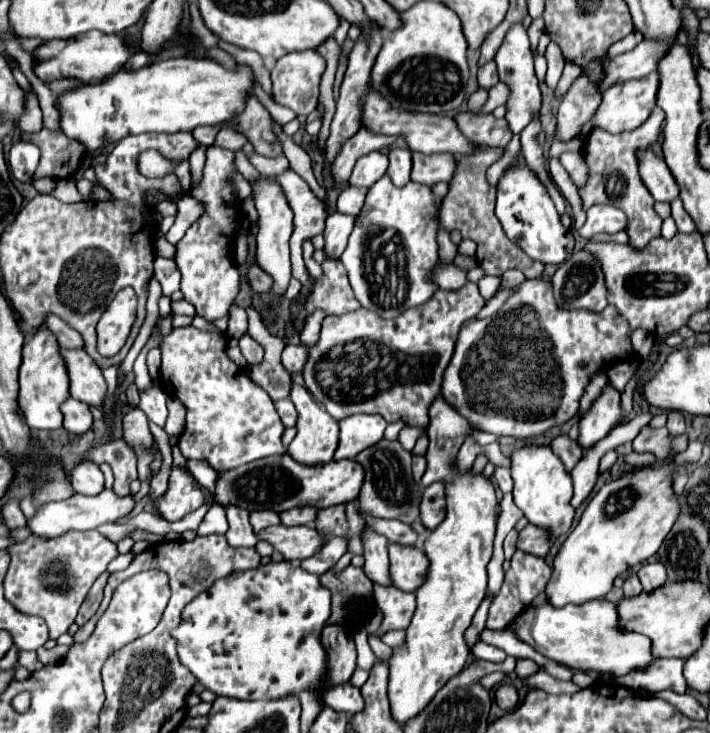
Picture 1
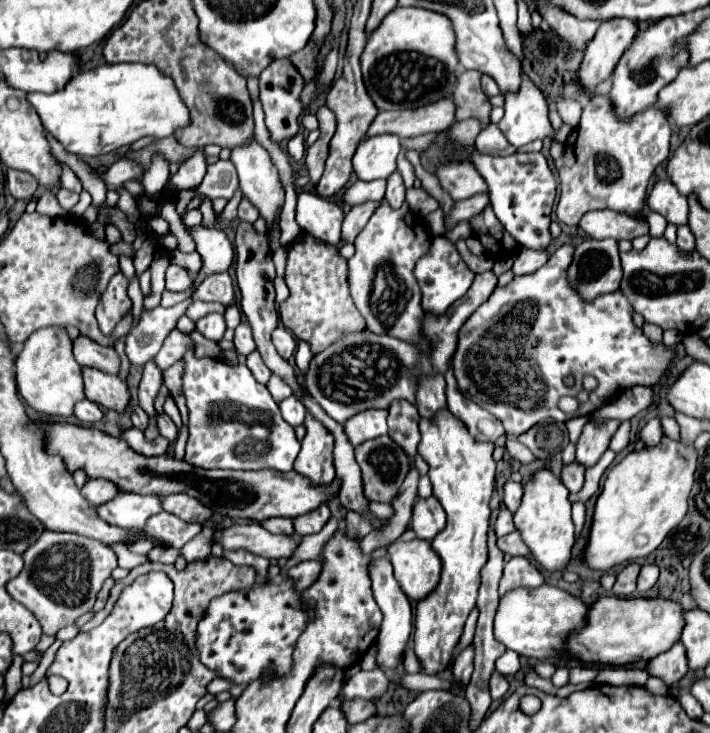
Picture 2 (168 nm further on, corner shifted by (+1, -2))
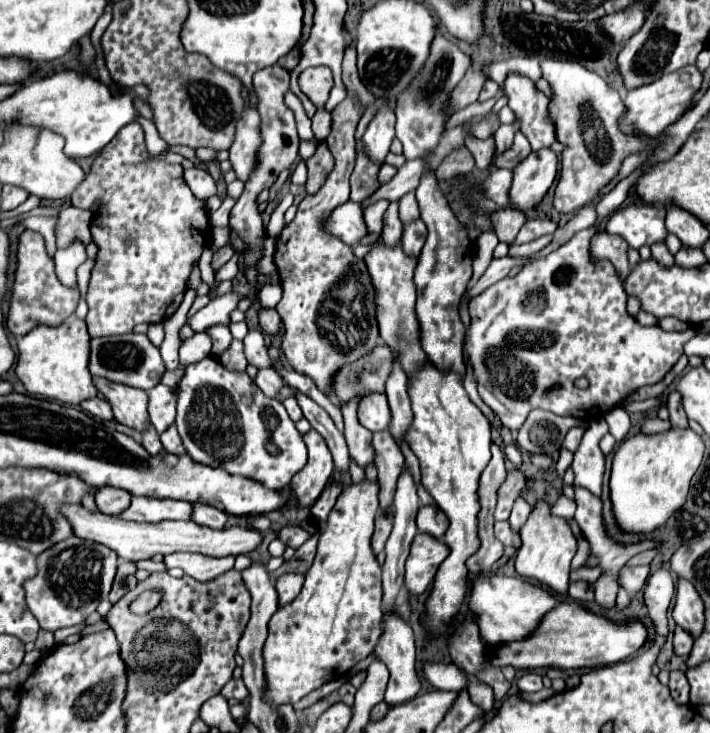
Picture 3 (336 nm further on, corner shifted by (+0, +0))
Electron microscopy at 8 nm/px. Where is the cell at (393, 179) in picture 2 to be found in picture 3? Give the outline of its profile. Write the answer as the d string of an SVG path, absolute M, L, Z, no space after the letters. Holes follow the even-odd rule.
M392 202L390 208L384 214L382 238L384 238L386 246L398 246L400 244L400 236L402 236L402 222L398 218L398 202Z

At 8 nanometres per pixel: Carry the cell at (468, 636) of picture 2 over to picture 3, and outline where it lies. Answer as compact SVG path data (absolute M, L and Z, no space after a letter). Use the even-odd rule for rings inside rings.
M470 676L468 680L470 680L470 686L468 686L470 700L472 700L476 706L480 706L484 712L492 710L492 706L494 706L494 694L492 694L492 688L486 686L484 682L480 682L480 680L474 678L474 676Z

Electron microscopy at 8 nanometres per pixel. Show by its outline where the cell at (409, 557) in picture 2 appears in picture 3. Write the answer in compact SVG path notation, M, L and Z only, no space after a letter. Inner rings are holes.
M416 534L406 560L406 588L412 594L422 594L434 580L438 566L448 556L448 546L430 534Z

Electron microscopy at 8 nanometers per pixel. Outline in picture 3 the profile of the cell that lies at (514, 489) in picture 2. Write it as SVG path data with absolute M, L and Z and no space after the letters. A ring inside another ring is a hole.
M518 498L518 500L514 502L514 508L512 508L512 514L510 514L508 522L510 522L510 526L512 526L512 530L514 530L516 534L520 532L520 526L528 520L530 512L532 512L532 508L530 508L530 504L528 504L524 498Z

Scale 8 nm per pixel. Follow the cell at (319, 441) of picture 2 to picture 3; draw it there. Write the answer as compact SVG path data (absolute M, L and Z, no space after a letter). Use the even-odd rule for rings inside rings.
M316 430L304 434L304 442L308 446L308 464L290 482L290 490L298 502L298 508L310 508L312 502L316 502L334 470L332 454Z

